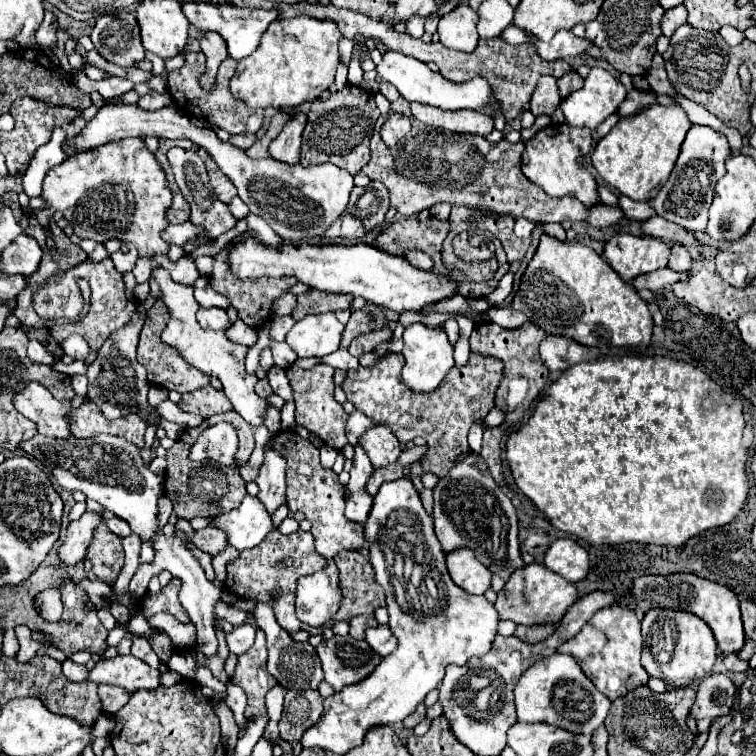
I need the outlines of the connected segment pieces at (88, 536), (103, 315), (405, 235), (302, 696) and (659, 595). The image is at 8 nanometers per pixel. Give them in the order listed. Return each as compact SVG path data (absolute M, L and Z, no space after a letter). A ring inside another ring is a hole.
M86 511L80 519L68 525L66 539L60 547L60 559L64 565L72 567L86 557L86 549L90 547L90 541L94 537L94 529L98 529L102 519L104 519L102 515Z
M110 257L104 259L104 261L100 261L100 263L84 261L84 263L76 265L74 269L69 269L65 273L50 279L76 279L76 281L78 279L86 279L88 285L90 285L90 289L92 289L88 315L82 317L82 319L78 319L76 323L62 323L62 325L58 325L58 329L56 329L56 325L52 325L50 335L52 335L54 341L62 341L68 335L78 333L78 335L82 335L88 341L88 345L90 345L92 351L98 351L102 347L102 343L106 341L106 337L114 329L120 329L120 327L124 327L130 321L130 317L132 317L132 313L136 309L136 307L126 307L128 299L126 299L126 287L124 287L124 281L122 281L122 273L118 273L114 269L114 263L112 263Z
M428 217L426 221L404 219L390 225L376 239L376 247L392 255L404 255L406 249L420 249L434 259L434 271L446 273L442 263L442 243L448 235L448 221Z
M294 691L284 695L284 709L278 723L280 737L288 743L298 743L302 733L318 723L322 715L322 695L318 691Z
M646 575L634 581L634 587L630 589L630 595L638 599L640 609L648 611L654 607L670 607L670 609L682 609L698 615L714 633L718 641L718 649L722 653L738 653L744 643L744 627L740 619L740 607L738 607L738 597L732 589L726 589L724 585L706 581L698 575Z

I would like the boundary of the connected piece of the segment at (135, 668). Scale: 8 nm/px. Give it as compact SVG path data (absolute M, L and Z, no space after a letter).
M116 655L112 659L102 659L96 663L96 667L90 671L88 681L94 681L96 685L116 685L126 689L128 693L134 693L138 689L156 689L160 671L152 669L144 661L132 657L132 655Z

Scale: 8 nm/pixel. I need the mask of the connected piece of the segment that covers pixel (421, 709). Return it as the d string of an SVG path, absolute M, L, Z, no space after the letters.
M420 703L420 705L418 705L418 709L416 709L410 717L406 717L406 719L404 719L404 727L414 729L414 727L424 719L424 717L426 717L426 705L424 705L424 703Z

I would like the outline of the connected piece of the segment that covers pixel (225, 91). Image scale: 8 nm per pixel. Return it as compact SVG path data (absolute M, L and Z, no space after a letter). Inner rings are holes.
M186 53L186 63L172 71L168 75L168 91L176 103L178 109L182 109L188 117L198 117L198 119L206 119L222 129L226 129L230 135L238 135L238 133L256 133L262 125L262 111L260 109L250 109L244 101L240 103L238 99L232 97L230 93L230 79L234 77L236 73L236 61L234 59L224 59L220 69L218 69L218 77L216 77L216 87L212 93L204 93L202 87L198 85L198 79L200 75L204 73L206 69L206 61L204 61L204 55L202 53Z

